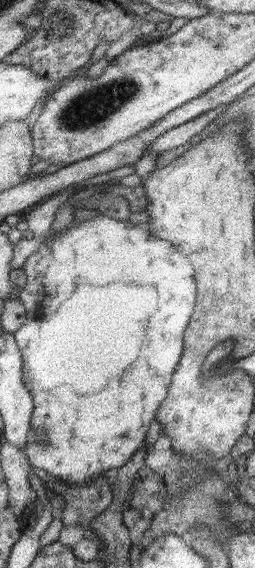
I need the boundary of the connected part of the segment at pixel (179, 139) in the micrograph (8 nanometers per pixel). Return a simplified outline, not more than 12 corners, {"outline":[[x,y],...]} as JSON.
{"outline":[[228,105],[201,116],[163,132],[148,146],[165,153],[187,145]]}

